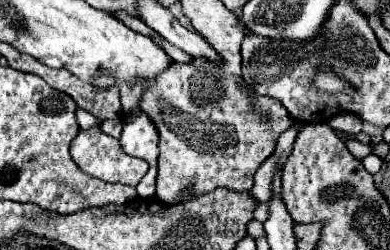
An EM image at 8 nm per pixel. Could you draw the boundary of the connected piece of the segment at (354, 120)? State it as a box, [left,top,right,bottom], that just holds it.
[328,113,362,135]

